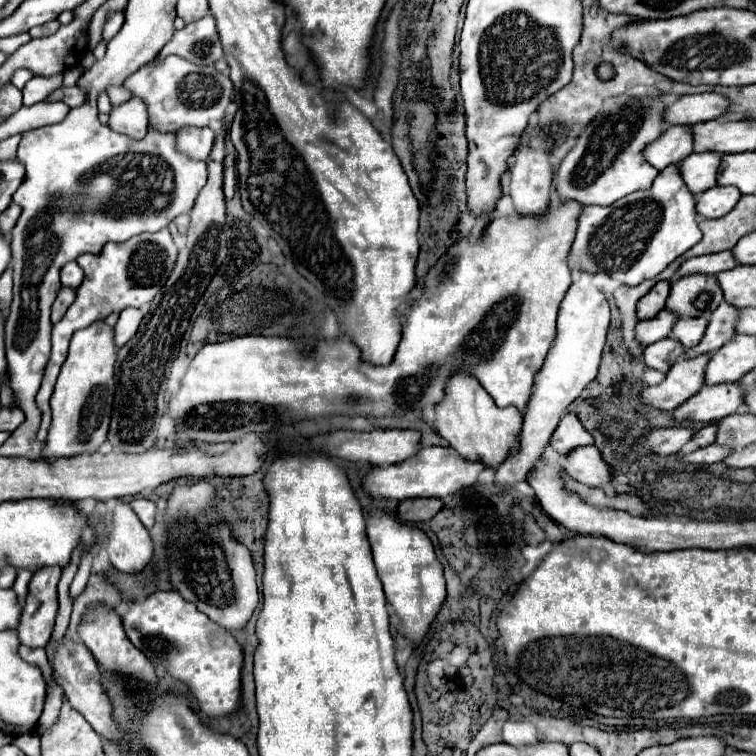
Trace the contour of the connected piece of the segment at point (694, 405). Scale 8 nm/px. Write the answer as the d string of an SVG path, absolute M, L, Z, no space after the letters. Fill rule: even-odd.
M725 383L725 385L703 385L703 389L689 397L683 405L673 411L673 419L683 423L701 423L709 425L721 421L723 417L735 413L743 407L743 393L739 383Z

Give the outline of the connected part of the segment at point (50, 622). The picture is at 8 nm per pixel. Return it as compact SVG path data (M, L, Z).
M45 567L35 571L29 583L27 603L19 621L19 639L25 647L45 647L51 639L55 625L57 603L57 583L61 579L61 569Z

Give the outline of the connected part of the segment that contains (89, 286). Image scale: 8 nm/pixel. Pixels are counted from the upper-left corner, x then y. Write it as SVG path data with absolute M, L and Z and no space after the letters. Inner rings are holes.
M161 229L157 233L141 233L123 243L107 243L101 249L101 253L97 253L97 255L85 253L85 255L77 257L79 267L85 271L85 279L83 279L81 287L77 289L79 295L73 301L73 305L67 309L63 319L53 325L53 333L51 333L53 349L51 349L51 357L49 357L45 373L43 373L39 393L35 397L35 403L41 411L41 425L37 431L39 441L45 441L45 437L47 437L47 429L51 423L49 397L53 393L59 369L65 361L71 335L77 329L85 329L85 327L93 325L95 321L105 319L111 313L121 313L125 307L141 307L145 303L151 303L153 297L159 293L159 289L165 285L165 279L169 277L169 273L173 271L175 259L177 259L177 247L171 239L169 229Z

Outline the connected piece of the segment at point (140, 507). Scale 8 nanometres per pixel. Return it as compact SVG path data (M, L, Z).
M133 499L131 503L131 509L137 513L137 517L141 519L141 523L147 527L147 529L151 529L153 527L153 523L155 523L155 513L157 513L157 505L153 503L153 501L149 501L149 499Z

